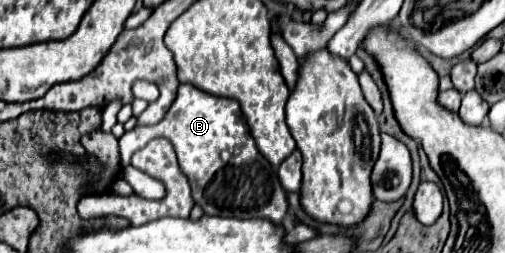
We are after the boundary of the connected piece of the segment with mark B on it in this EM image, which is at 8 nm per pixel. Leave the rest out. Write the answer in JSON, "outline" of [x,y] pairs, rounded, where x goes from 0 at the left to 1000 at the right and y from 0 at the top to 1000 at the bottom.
{"outline":[[[356,332],[352,379],[333,427],[329,458],[301,498],[265,498],[257,522],[250,522],[238,545],[238,617],[242,656],[257,648],[261,601],[281,585],[297,545],[333,545],[345,569],[345,593],[352,609],[356,672],[368,688],[376,735],[380,735],[380,783],[384,798],[404,830],[404,846],[428,846],[428,854],[527,854],[531,870],[543,870],[547,885],[558,877],[570,830],[566,767],[554,735],[550,688],[535,656],[527,625],[515,617],[503,545],[487,498],[483,451],[475,443],[475,419],[467,395],[455,387],[428,387],[380,332]]]}

